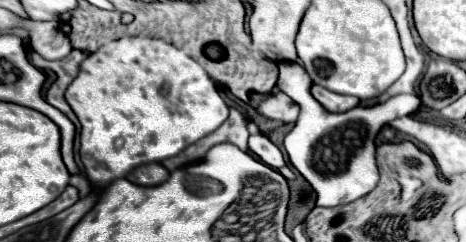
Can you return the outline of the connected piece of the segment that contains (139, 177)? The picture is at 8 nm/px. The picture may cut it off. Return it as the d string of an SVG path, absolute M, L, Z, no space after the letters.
M144 164L136 170L132 170L126 178L132 182L132 184L138 184L138 186L158 186L162 184L164 180L168 180L170 172L160 166L160 164Z

